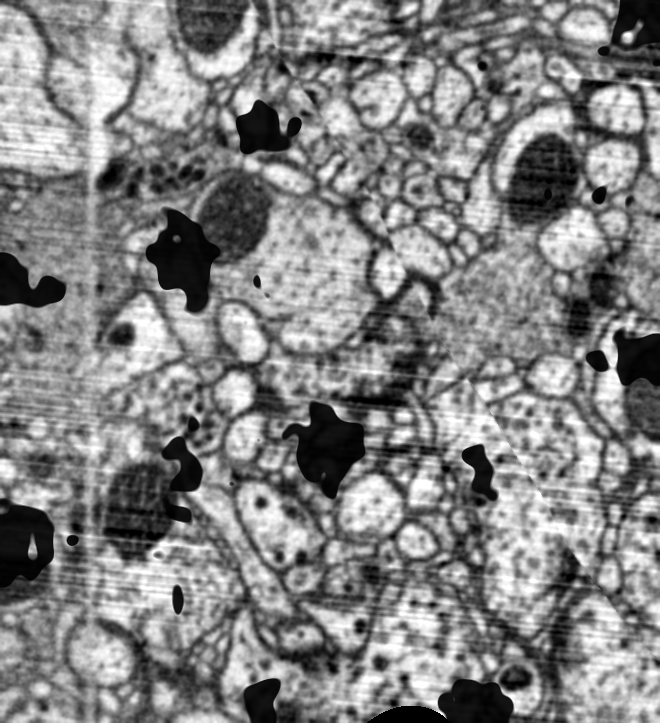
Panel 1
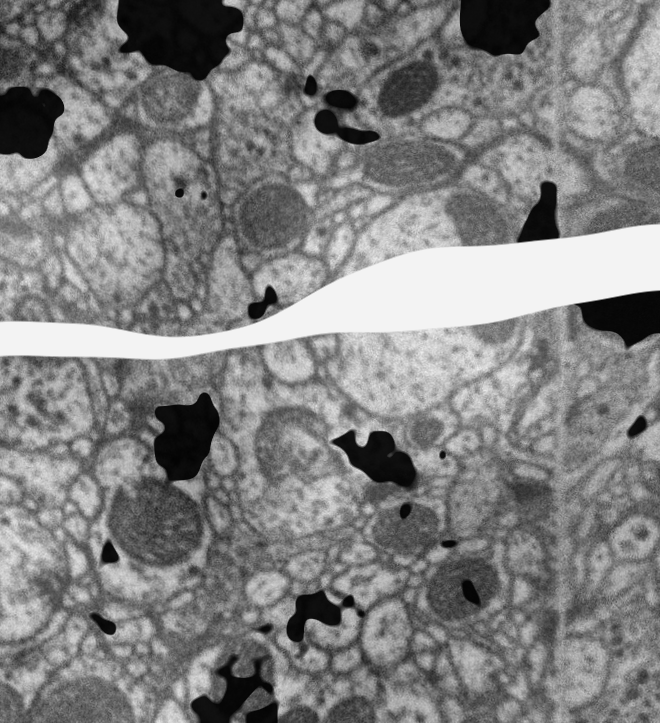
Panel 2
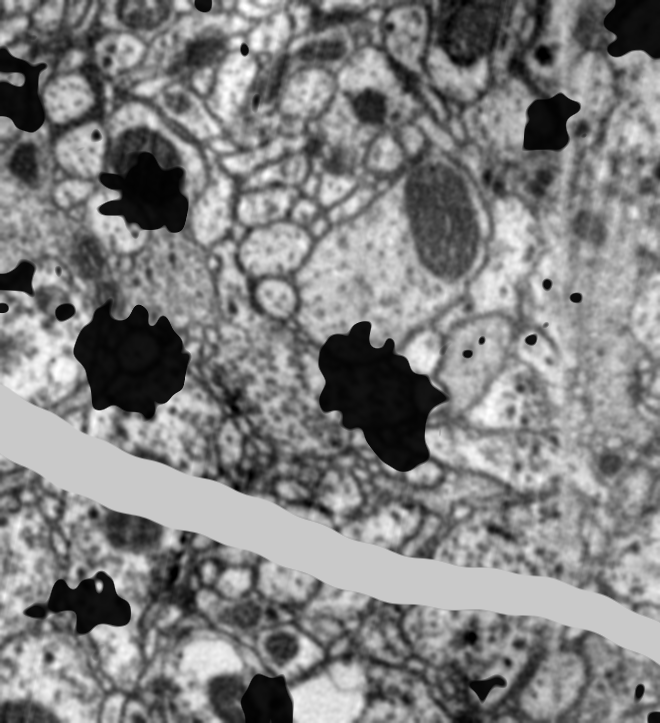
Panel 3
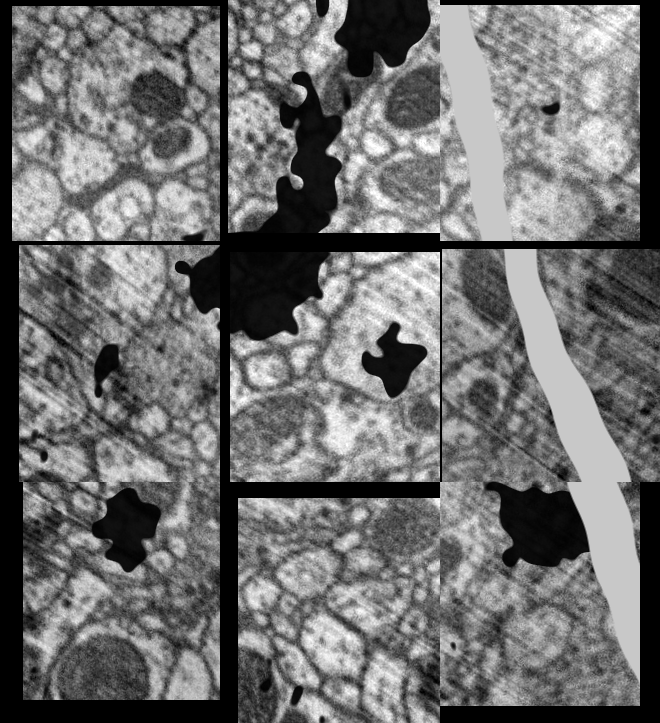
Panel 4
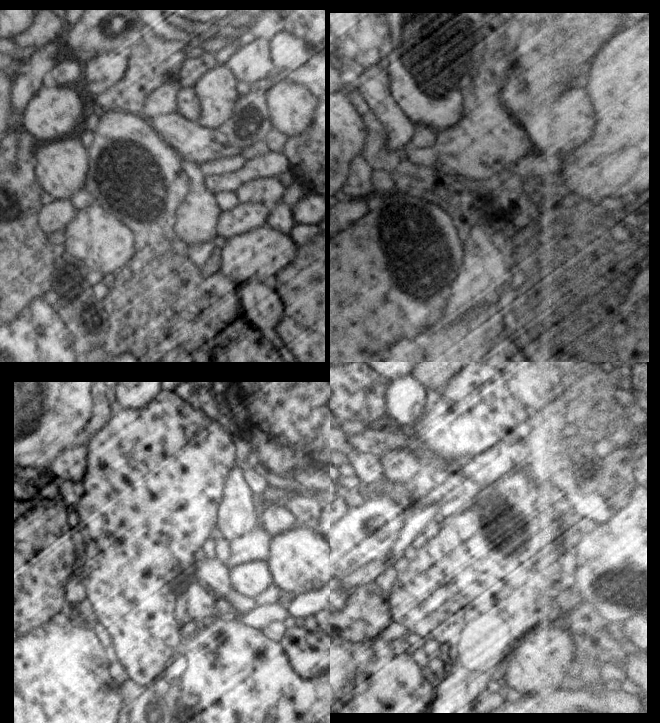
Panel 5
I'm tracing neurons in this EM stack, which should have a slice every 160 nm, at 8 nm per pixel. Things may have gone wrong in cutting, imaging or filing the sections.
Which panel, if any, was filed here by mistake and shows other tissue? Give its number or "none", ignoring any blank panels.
none

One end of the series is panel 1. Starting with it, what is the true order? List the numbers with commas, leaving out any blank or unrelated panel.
1, 5, 3, 2, 4

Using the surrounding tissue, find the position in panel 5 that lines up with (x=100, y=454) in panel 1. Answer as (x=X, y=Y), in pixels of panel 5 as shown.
(x=534, y=460)

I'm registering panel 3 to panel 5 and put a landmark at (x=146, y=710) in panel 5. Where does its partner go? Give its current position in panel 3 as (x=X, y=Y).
(x=124, y=716)

